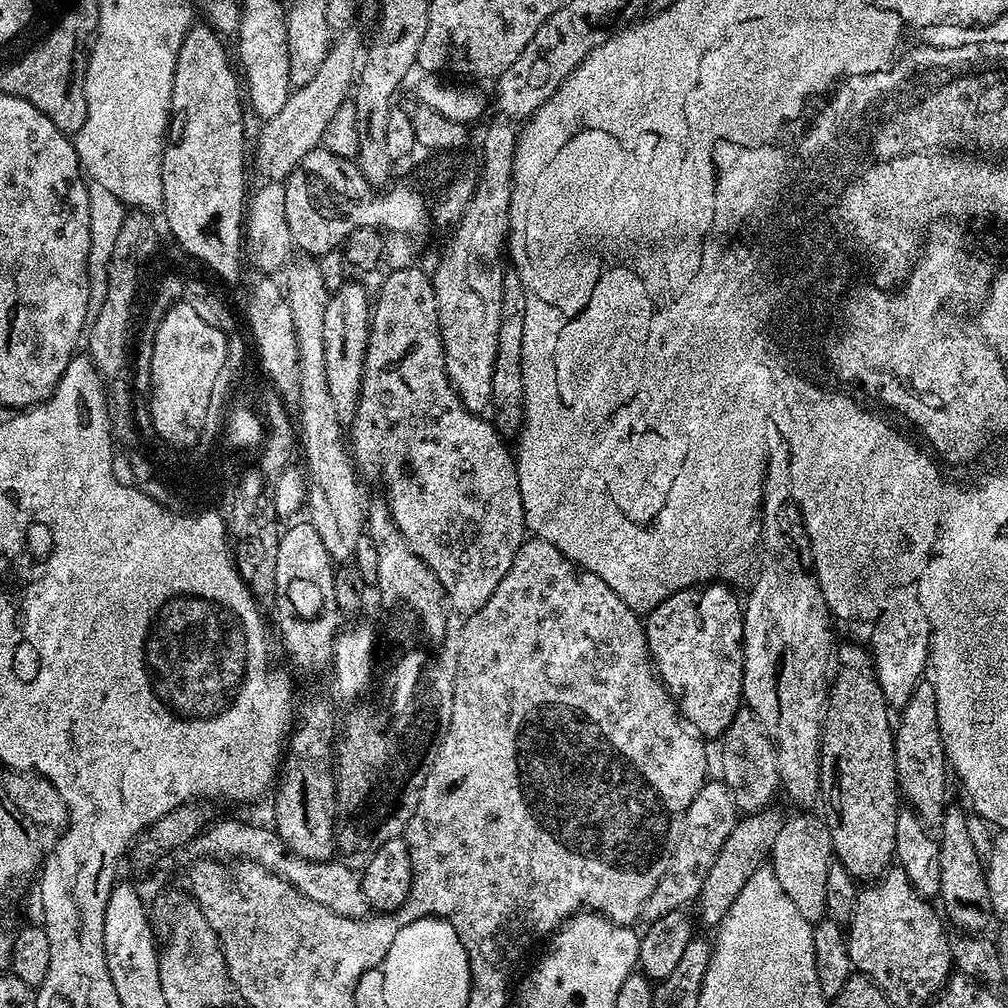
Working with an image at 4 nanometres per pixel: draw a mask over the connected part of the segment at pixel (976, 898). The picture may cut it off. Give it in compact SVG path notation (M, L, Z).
M955 806L949 807L938 828L942 858L942 886L939 899L944 900L942 912L951 927L953 924L954 927L960 928L956 930L978 930L974 928L984 928L994 920L994 913L990 902L986 864L982 859L982 852L980 856L975 842L972 841L972 828L968 825L969 813L965 812Z

